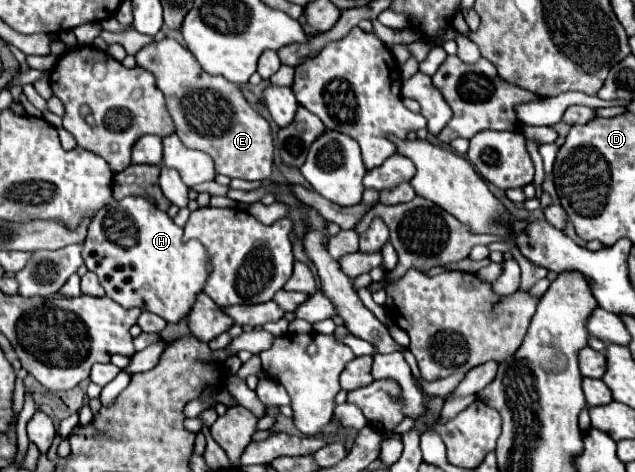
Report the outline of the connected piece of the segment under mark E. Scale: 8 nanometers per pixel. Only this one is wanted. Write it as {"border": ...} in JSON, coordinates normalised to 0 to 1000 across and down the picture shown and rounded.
{"border":[[[266,78],[228,95],[213,125],[219,142],[244,159],[279,265],[279,286],[294,311],[332,328],[339,362],[364,379],[420,383],[427,375],[430,290],[424,261],[389,218],[373,180],[354,172],[354,163],[323,155],[304,112]]]}

